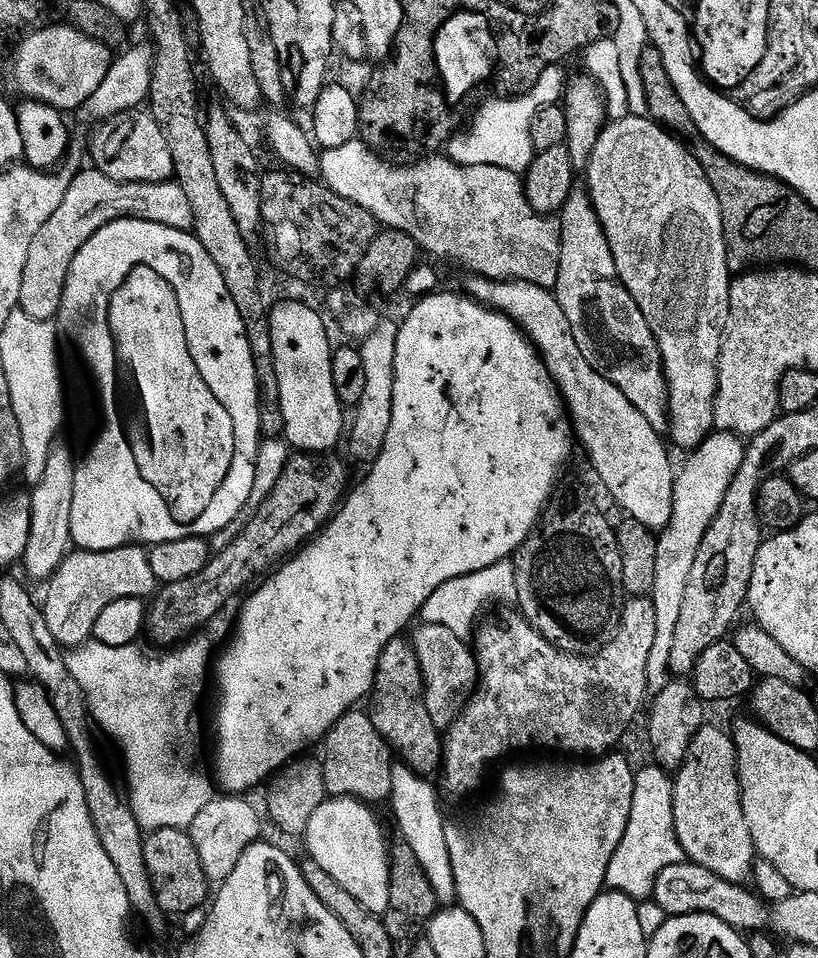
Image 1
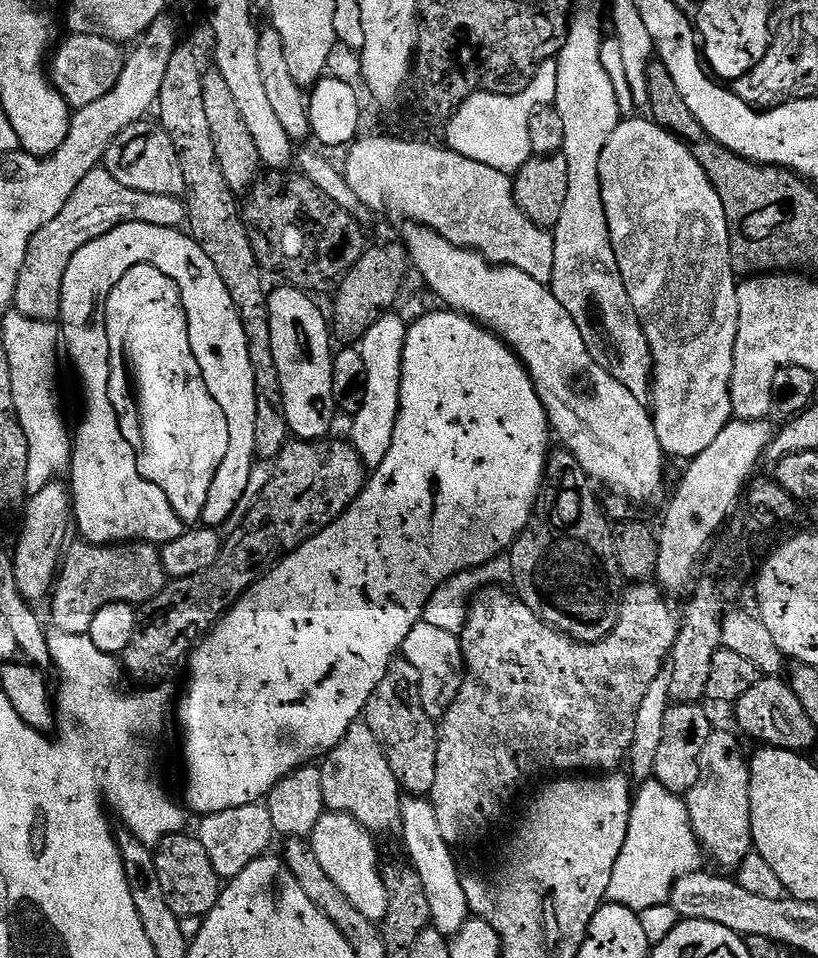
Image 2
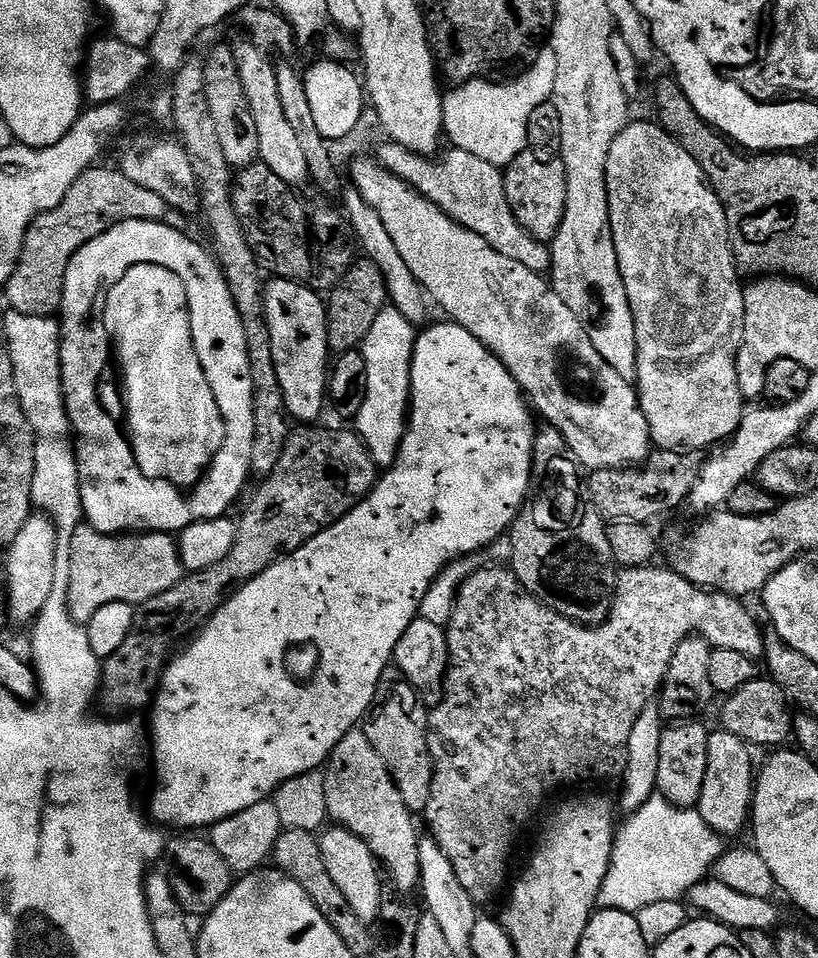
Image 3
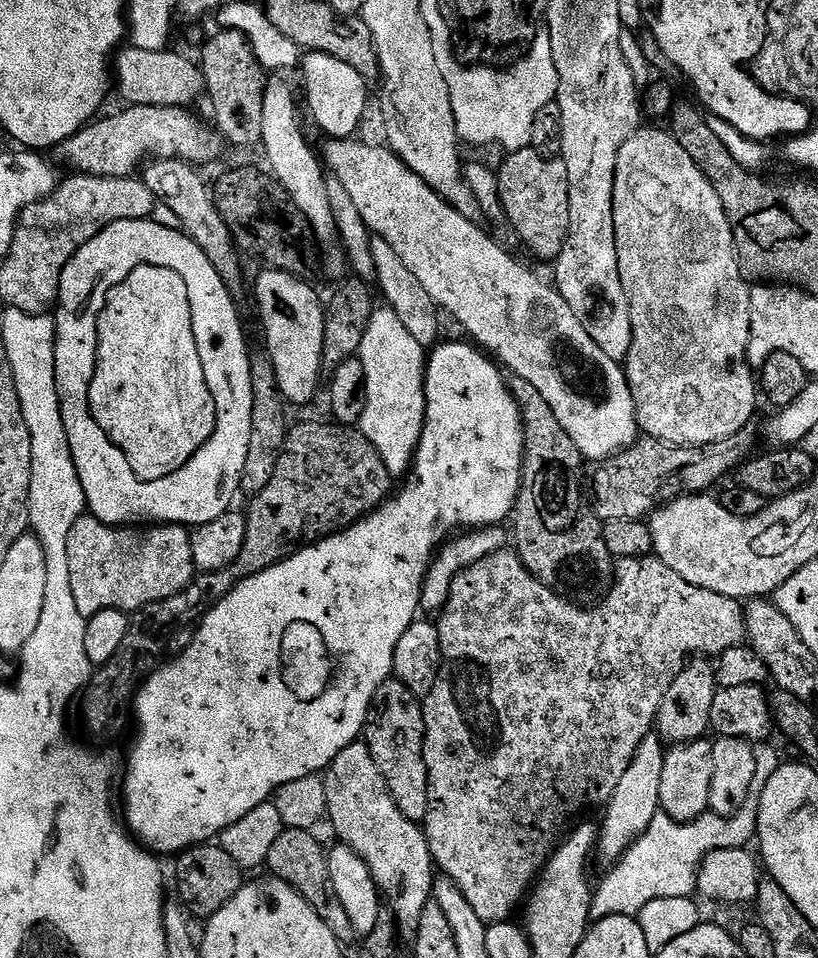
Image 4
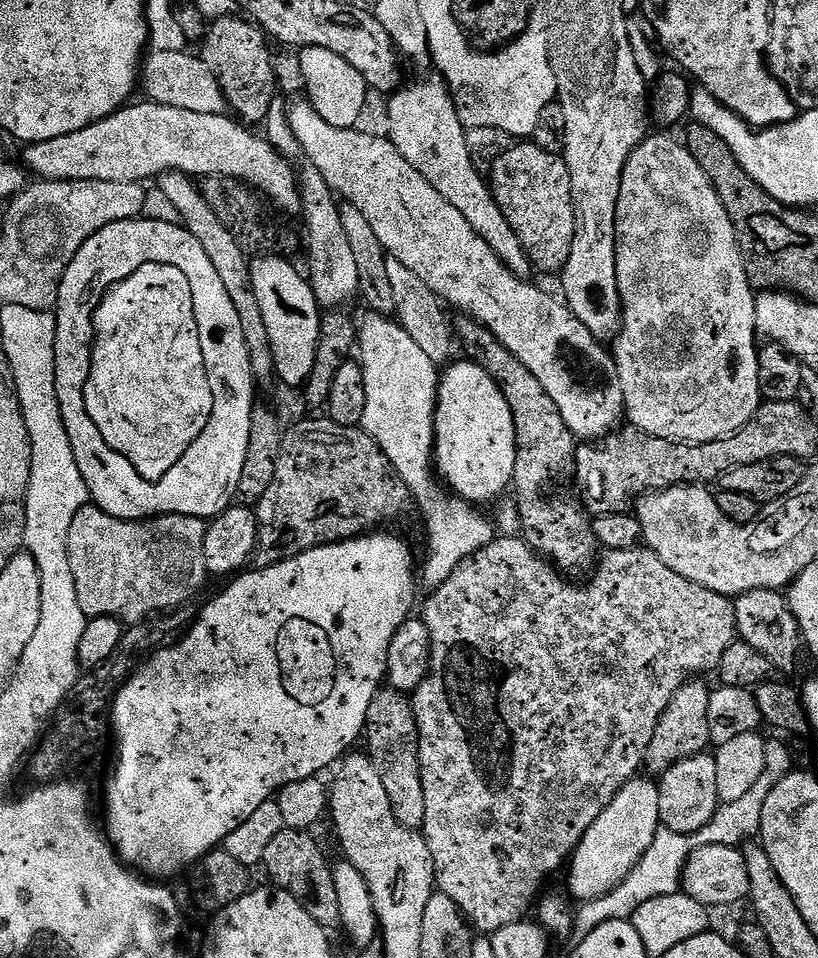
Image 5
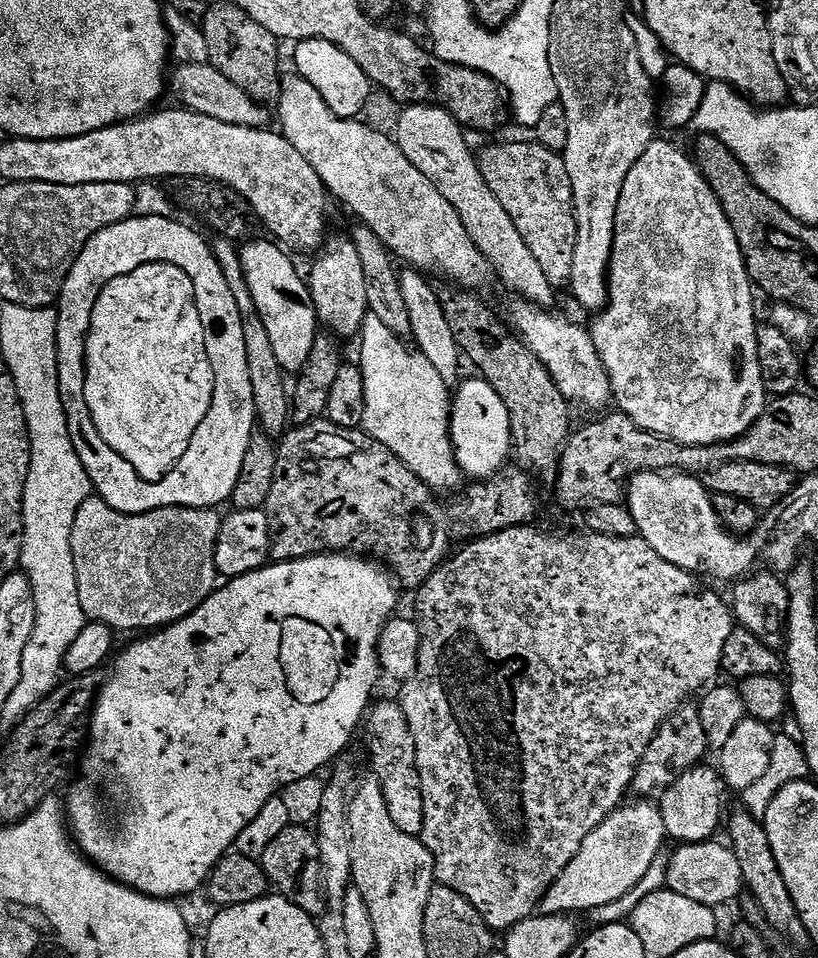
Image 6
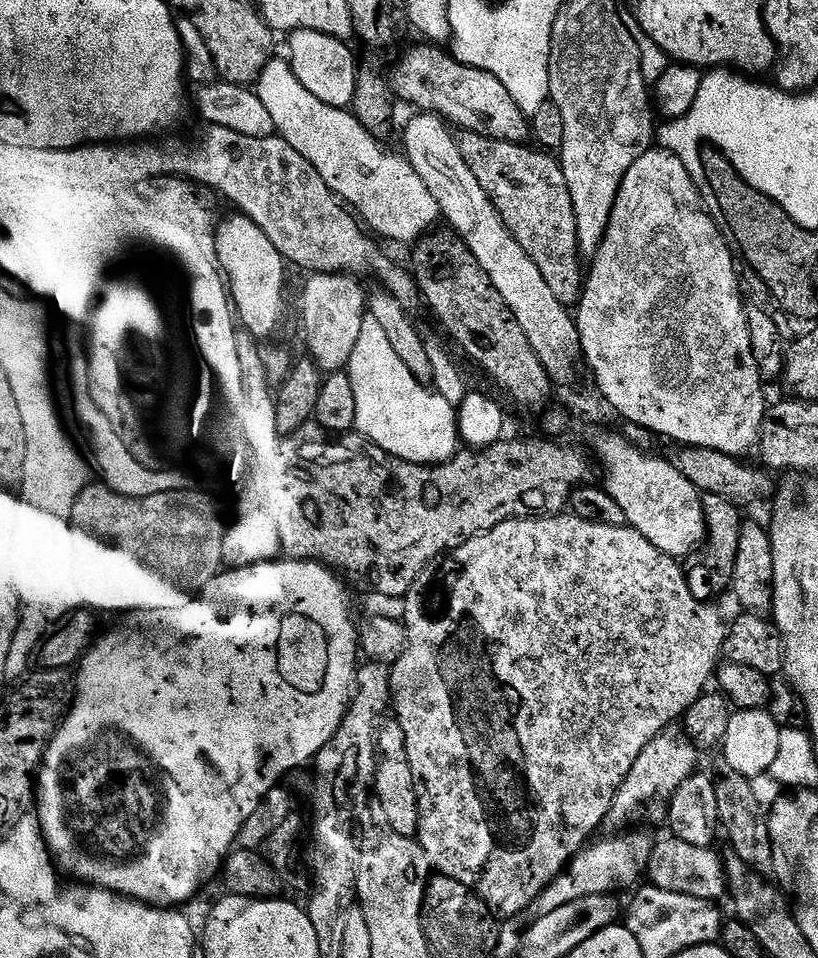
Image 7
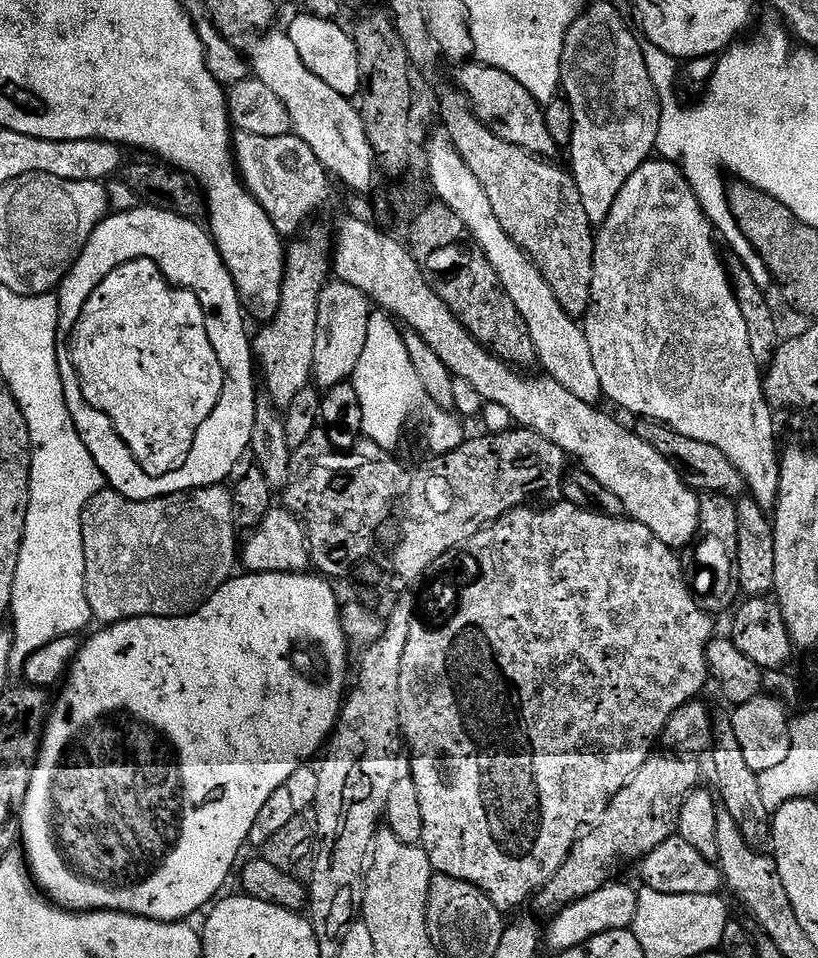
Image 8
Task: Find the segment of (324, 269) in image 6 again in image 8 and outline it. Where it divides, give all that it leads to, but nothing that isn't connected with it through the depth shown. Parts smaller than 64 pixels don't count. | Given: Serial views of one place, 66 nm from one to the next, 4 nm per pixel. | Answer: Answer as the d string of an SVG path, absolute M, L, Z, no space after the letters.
M338 279L325 284L318 298L318 324L314 334L312 380L317 389L327 390L351 381L358 358L362 358L362 350L366 346L366 330L370 330L373 311L373 305L362 290Z

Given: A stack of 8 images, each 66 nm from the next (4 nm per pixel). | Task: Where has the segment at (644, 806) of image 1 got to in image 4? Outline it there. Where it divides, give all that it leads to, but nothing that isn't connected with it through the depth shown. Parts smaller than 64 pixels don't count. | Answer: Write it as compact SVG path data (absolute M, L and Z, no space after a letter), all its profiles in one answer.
M758 774L752 783L748 803L732 816L718 816L709 810L688 824L680 824L674 818L658 814L643 832L633 840L624 855L611 865L604 881L592 894L592 920L604 920L607 916L639 917L642 906L657 898L686 898L697 891L696 874L700 864L714 850L748 848L756 840L758 806L764 789L765 777Z

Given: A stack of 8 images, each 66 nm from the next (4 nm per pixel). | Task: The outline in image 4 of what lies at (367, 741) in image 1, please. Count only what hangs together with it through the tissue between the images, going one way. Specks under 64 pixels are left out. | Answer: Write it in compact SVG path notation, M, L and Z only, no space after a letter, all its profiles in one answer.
M357 742L346 746L338 758L323 773L326 786L326 806L328 807L327 823L332 823L336 831L336 840L352 848L358 858L366 862L370 874L374 878L377 888L380 889L386 901L387 911L396 919L397 929L405 941L412 942L416 939L418 922L422 918L422 910L430 903L434 896L434 861L432 851L428 845L428 838L423 827L417 821L406 818L402 810L394 802L390 790L386 786L386 778L382 778L382 770L374 762L368 745Z

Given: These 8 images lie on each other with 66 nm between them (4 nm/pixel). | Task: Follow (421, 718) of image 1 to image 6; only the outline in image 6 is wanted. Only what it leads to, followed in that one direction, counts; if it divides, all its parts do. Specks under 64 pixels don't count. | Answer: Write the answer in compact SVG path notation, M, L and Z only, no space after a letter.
M395 699L379 700L366 713L368 756L376 767L374 776L382 786L386 810L390 810L390 818L398 825L398 830L411 836L423 837L426 810L422 798L422 782L416 765L414 734L410 734L410 722L406 722L406 714L402 714L402 706Z

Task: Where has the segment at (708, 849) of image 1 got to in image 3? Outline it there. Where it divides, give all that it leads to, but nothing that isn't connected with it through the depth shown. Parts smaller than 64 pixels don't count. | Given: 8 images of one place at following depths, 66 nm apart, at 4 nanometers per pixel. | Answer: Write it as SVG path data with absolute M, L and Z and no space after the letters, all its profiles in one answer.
M713 731L708 737L706 782L702 782L698 805L701 818L724 838L742 831L743 828L745 831L750 820L753 791L754 765L750 758L750 745L729 732Z

